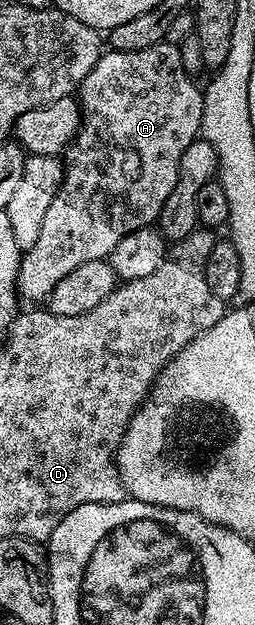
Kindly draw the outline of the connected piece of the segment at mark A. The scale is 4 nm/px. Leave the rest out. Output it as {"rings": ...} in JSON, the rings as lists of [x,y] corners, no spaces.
{"rings":[[[167,40],[156,43],[152,47],[144,47],[144,51],[124,51],[123,53],[106,51],[98,58],[96,67],[88,71],[88,75],[76,90],[76,100],[82,106],[82,126],[64,154],[62,186],[56,191],[52,203],[48,203],[48,211],[44,211],[44,219],[40,223],[40,235],[36,235],[36,243],[22,254],[18,272],[18,296],[23,302],[45,302],[52,295],[52,289],[56,287],[56,283],[60,283],[60,279],[64,279],[64,275],[69,275],[75,267],[80,267],[80,263],[92,263],[109,258],[110,252],[116,247],[116,243],[120,243],[120,239],[124,239],[124,235],[153,226],[157,222],[168,195],[172,195],[172,187],[176,187],[180,159],[184,156],[188,143],[199,140],[202,132],[203,90],[194,81],[196,81],[195,78],[184,67],[179,46],[171,45]]]}

